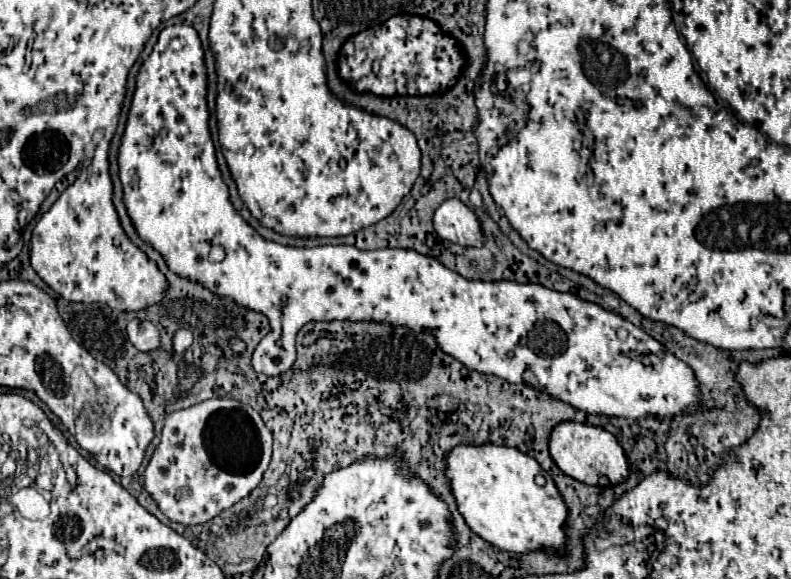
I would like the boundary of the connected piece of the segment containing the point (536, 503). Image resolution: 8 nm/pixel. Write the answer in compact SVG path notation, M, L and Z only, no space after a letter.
M458 445L448 457L448 479L458 503L458 511L468 527L484 541L510 553L530 551L566 551L566 519L568 507L560 497L552 477L544 471L544 479L536 479L542 467L514 447L498 445Z

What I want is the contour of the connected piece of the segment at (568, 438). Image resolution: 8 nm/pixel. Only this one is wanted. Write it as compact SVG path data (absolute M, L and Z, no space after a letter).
M560 423L554 427L550 437L550 455L554 463L570 477L586 485L620 485L630 477L630 461L612 433L602 427L592 427L584 423Z

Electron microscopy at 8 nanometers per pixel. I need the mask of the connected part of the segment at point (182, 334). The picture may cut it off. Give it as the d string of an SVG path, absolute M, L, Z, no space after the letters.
M178 329L172 337L172 345L174 345L176 353L184 353L192 345L192 333L186 329Z

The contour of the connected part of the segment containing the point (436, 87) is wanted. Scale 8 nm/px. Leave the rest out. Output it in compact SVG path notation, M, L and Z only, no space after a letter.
M396 15L390 17L386 23L380 27L366 29L352 39L346 41L346 45L340 51L340 61L338 61L340 77L346 83L352 83L352 87L360 93L370 91L374 95L382 97L392 97L392 95L432 95L432 93L444 93L456 77L460 77L460 69L464 69L464 53L460 53L460 45L448 37L436 25L434 21L428 21L428 17L408 17L408 15Z

